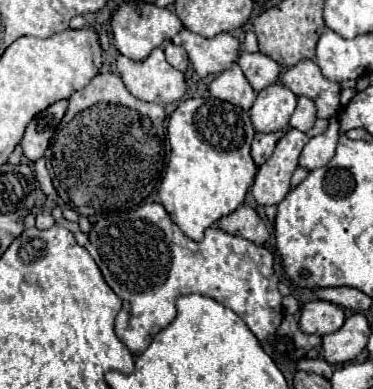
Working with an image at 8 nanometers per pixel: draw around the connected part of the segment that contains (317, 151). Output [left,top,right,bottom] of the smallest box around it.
[300,115,340,171]

